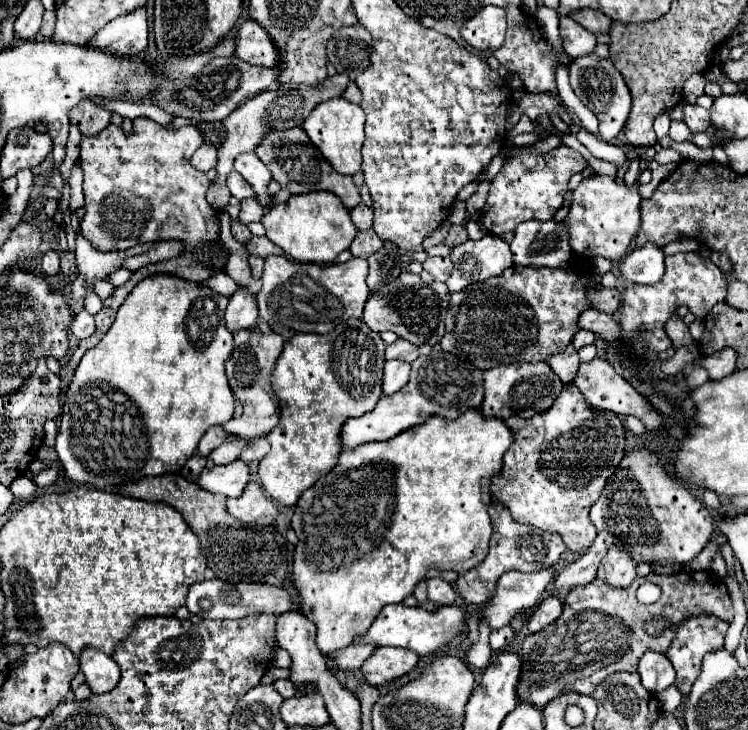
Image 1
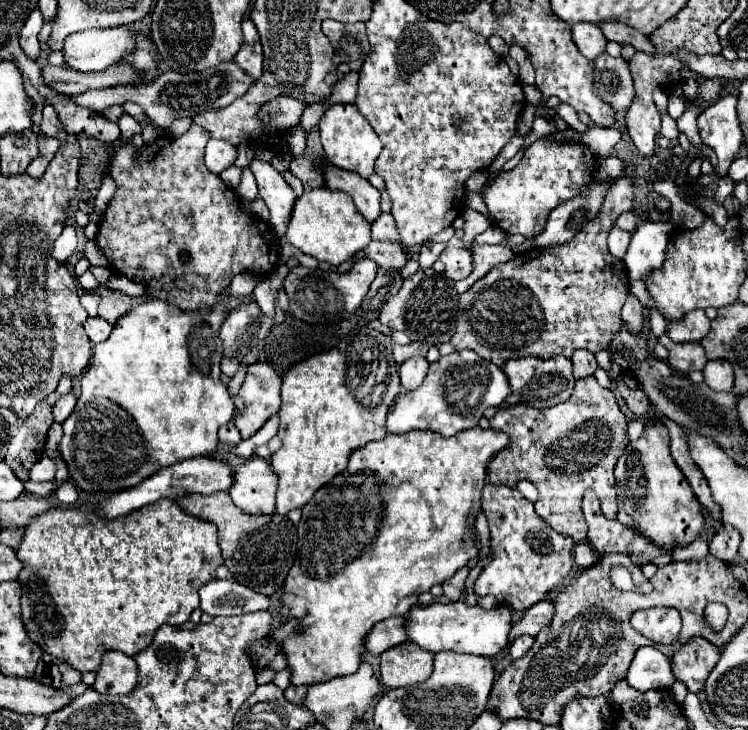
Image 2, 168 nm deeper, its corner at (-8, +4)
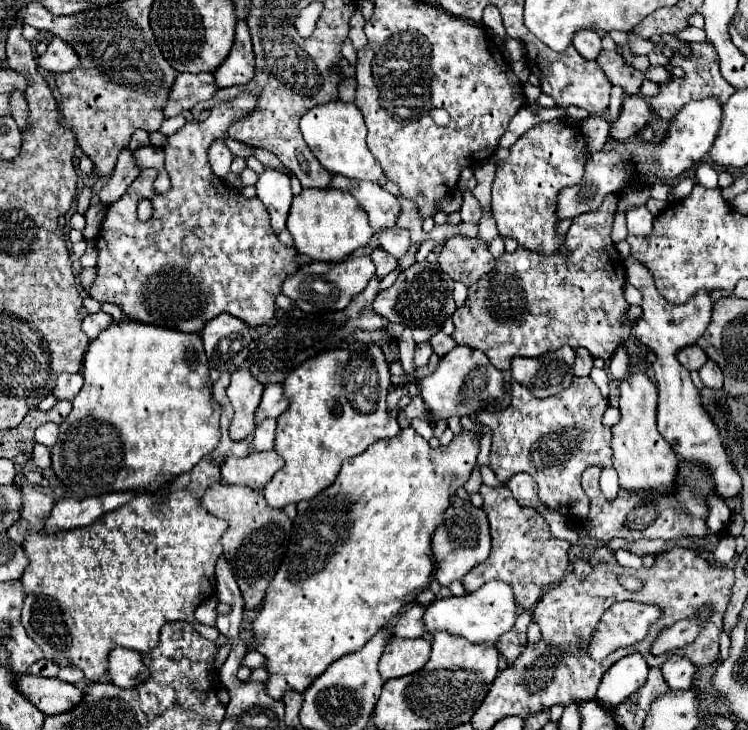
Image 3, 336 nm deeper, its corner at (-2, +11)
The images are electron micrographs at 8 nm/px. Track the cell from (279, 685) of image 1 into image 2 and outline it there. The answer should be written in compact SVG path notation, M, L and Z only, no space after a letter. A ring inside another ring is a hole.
M288 686L284 690L284 696L288 702L294 702L294 704L304 704L302 698L306 698L306 686Z

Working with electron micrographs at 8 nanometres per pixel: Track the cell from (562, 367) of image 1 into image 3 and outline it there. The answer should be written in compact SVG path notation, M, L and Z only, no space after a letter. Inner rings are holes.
M580 347L576 349L576 361L574 361L574 375L590 375L590 369L592 369L592 355L588 353L588 349Z

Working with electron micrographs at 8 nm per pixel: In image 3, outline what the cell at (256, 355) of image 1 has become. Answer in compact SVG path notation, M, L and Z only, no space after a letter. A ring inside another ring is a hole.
M238 369L232 373L226 393L234 407L234 419L230 424L230 437L234 441L240 441L254 433L254 413L260 405L262 391L264 385L260 385L248 371Z

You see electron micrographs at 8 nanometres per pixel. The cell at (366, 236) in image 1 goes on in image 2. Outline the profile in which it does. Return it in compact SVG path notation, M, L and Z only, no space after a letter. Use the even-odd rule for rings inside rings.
M372 240L364 252L370 260L374 260L380 268L386 268L386 270L400 270L406 264L406 256L400 244Z

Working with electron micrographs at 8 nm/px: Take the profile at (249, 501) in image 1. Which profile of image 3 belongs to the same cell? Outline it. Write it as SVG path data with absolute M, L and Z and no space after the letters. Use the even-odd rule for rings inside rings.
M252 451L242 459L228 457L222 463L222 481L226 485L248 485L250 489L262 491L272 475L282 469L282 465L284 461L276 451Z

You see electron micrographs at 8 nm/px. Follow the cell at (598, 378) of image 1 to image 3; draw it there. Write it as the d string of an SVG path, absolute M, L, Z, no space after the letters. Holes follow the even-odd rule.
M714 493L706 497L706 505L708 505L708 519L706 519L706 523L708 523L710 531L716 533L716 535L724 533L724 531L726 531L724 527L728 525L730 517L732 517L728 505L724 503L724 499L720 499L720 497L714 495Z

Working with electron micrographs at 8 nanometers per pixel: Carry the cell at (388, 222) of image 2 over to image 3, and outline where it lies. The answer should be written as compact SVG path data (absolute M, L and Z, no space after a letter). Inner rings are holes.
M392 227L392 229L382 229L380 233L374 233L376 239L380 241L380 247L386 249L390 255L396 259L402 259L408 249L410 249L410 239L408 239L408 229Z

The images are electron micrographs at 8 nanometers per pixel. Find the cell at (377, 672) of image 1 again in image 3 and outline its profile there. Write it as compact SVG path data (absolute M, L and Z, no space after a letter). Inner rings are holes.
M392 637L384 647L378 669L384 681L398 679L402 675L412 675L420 671L430 657L430 641L424 637L418 639L400 639Z

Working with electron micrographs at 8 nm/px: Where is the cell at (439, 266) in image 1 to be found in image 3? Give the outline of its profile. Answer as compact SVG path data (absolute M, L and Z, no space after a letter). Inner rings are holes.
M452 237L438 253L438 263L454 281L462 281L470 287L494 267L494 257L482 241Z

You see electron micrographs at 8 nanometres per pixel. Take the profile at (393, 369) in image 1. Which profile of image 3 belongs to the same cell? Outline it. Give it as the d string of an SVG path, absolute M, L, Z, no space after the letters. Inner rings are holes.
M430 343L416 345L416 351L414 351L414 367L416 367L416 369L422 369L422 367L428 363L430 355L432 355L432 347L430 347Z

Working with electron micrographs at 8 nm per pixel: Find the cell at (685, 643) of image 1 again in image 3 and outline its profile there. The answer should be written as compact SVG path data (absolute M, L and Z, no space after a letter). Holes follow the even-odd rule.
M672 655L664 667L662 667L664 679L670 685L670 689L690 689L696 673L698 673L698 665L692 665L692 661L688 661L688 657L678 657Z

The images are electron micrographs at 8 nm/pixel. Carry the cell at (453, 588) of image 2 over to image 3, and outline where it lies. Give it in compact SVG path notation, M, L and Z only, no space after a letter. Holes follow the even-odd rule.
M458 497L452 501L444 519L446 519L446 523L442 527L438 527L432 535L432 551L434 551L434 559L436 559L434 575L442 587L448 587L450 583L460 581L474 565L488 559L490 529L488 529L488 519L486 519L484 511L476 509L472 503L460 501Z

